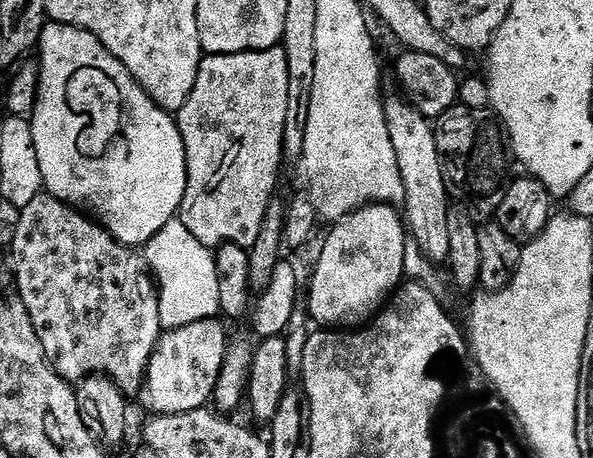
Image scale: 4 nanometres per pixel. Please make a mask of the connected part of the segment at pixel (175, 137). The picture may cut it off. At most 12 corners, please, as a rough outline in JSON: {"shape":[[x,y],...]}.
{"shape":[[46,23],[44,191],[120,244],[181,210],[176,119],[85,28]]}

